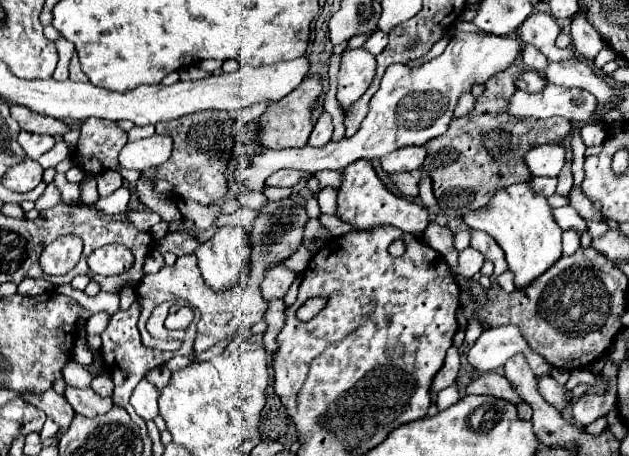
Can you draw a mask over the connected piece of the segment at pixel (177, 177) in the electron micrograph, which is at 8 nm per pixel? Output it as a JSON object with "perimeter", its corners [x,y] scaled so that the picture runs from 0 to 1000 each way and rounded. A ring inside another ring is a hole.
{"perimeter":[[[313,243],[275,265],[250,270],[250,292],[266,292],[275,305],[275,340],[266,357],[250,366],[250,393],[262,393],[278,406],[275,428],[281,436],[310,436],[320,450],[332,450],[361,428],[364,406],[358,371],[374,318],[374,292],[367,287],[370,257],[361,243]]]}

